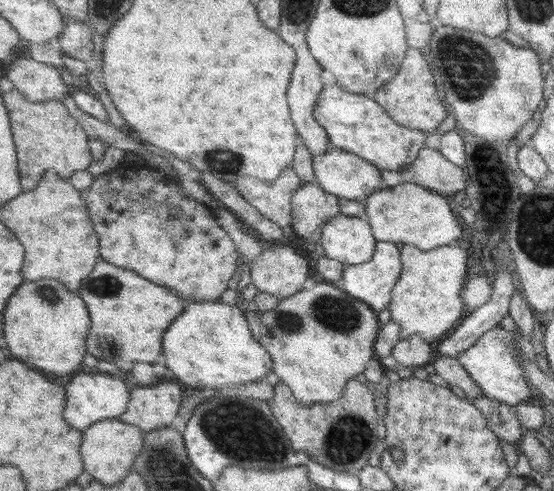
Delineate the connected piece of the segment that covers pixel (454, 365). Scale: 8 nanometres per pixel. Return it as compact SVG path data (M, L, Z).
M447 356L436 357L432 361L436 374L442 376L451 386L458 386L464 390L469 400L483 395L479 384L466 372L466 369L458 362L458 359Z

